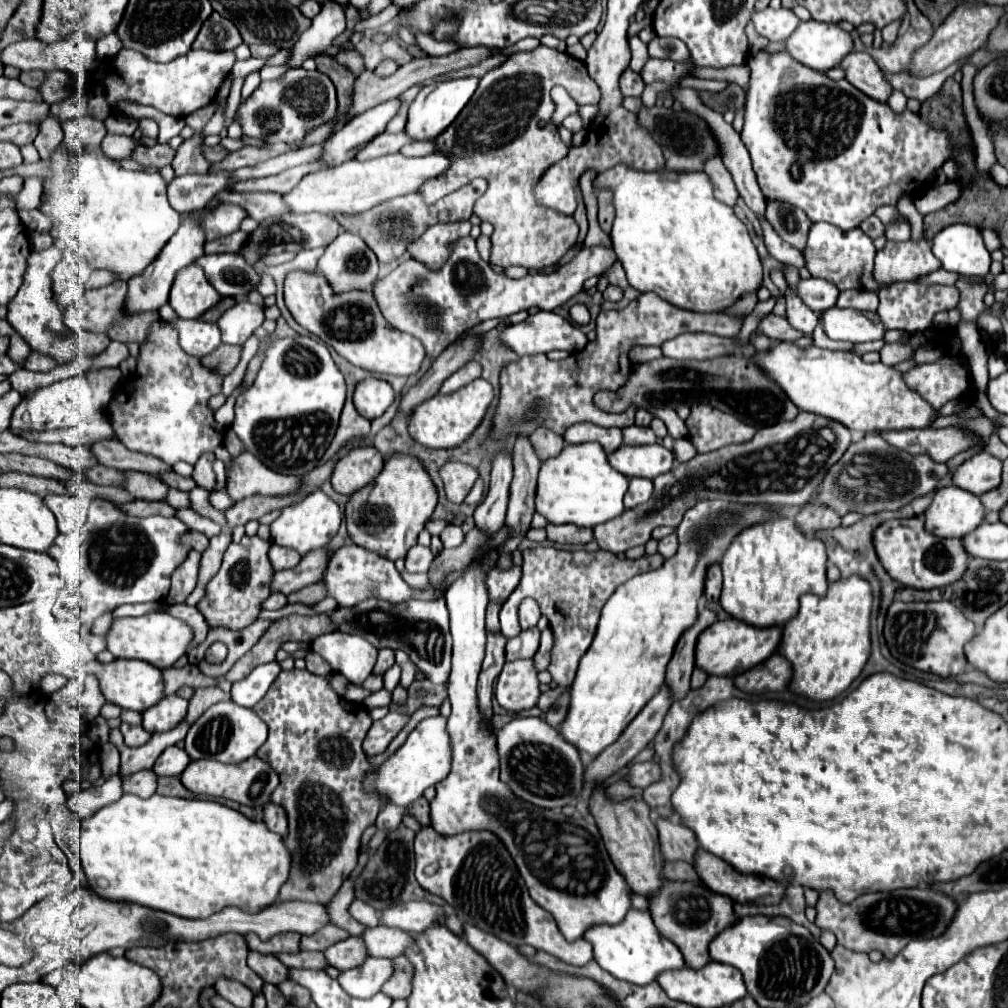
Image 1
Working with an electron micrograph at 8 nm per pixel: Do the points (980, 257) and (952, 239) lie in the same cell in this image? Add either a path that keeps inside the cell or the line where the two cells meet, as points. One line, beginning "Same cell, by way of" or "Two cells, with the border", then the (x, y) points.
Same cell, by way of (966, 249)

